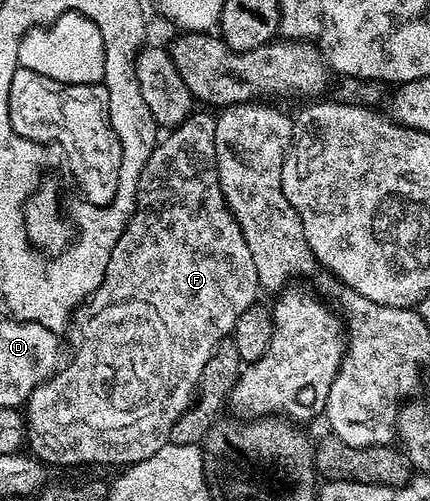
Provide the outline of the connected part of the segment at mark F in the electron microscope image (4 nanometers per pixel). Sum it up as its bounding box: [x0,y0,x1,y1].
[25,111,261,467]

